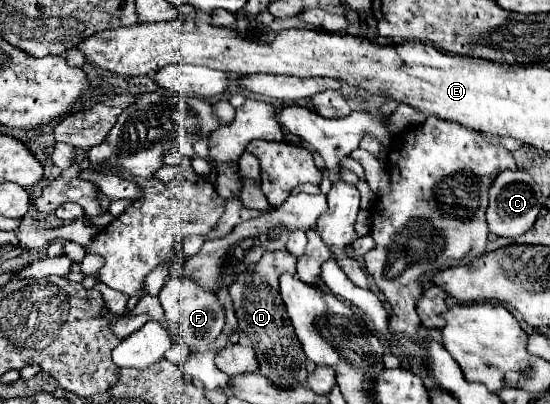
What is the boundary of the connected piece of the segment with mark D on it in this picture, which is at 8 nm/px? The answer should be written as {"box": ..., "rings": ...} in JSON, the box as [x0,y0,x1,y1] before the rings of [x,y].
{"box":[230,251,306,387],"rings":[[[266,251],[256,265],[260,281],[236,281],[230,287],[230,297],[236,309],[240,331],[244,331],[258,355],[260,373],[266,375],[278,387],[292,387],[296,383],[306,383],[306,355],[302,345],[294,335],[294,327],[286,315],[284,303],[278,293],[278,277],[282,273],[296,273],[296,259],[284,251]]]}

